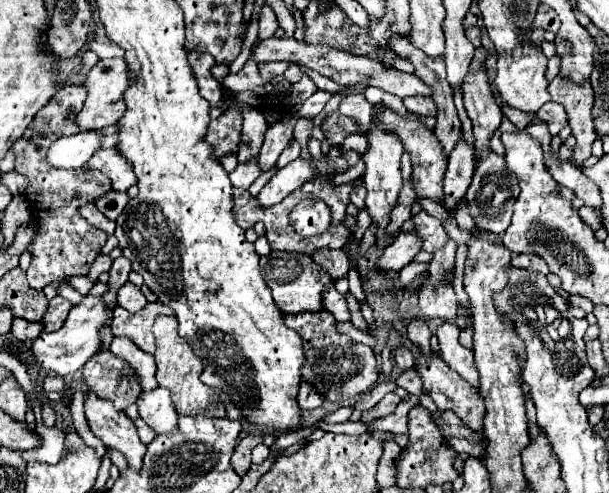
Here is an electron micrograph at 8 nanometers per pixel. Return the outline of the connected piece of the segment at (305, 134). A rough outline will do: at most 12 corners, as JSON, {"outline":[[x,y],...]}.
{"outline":[[298,119],[294,139],[300,143],[300,157],[314,159],[308,151],[314,123]]}

